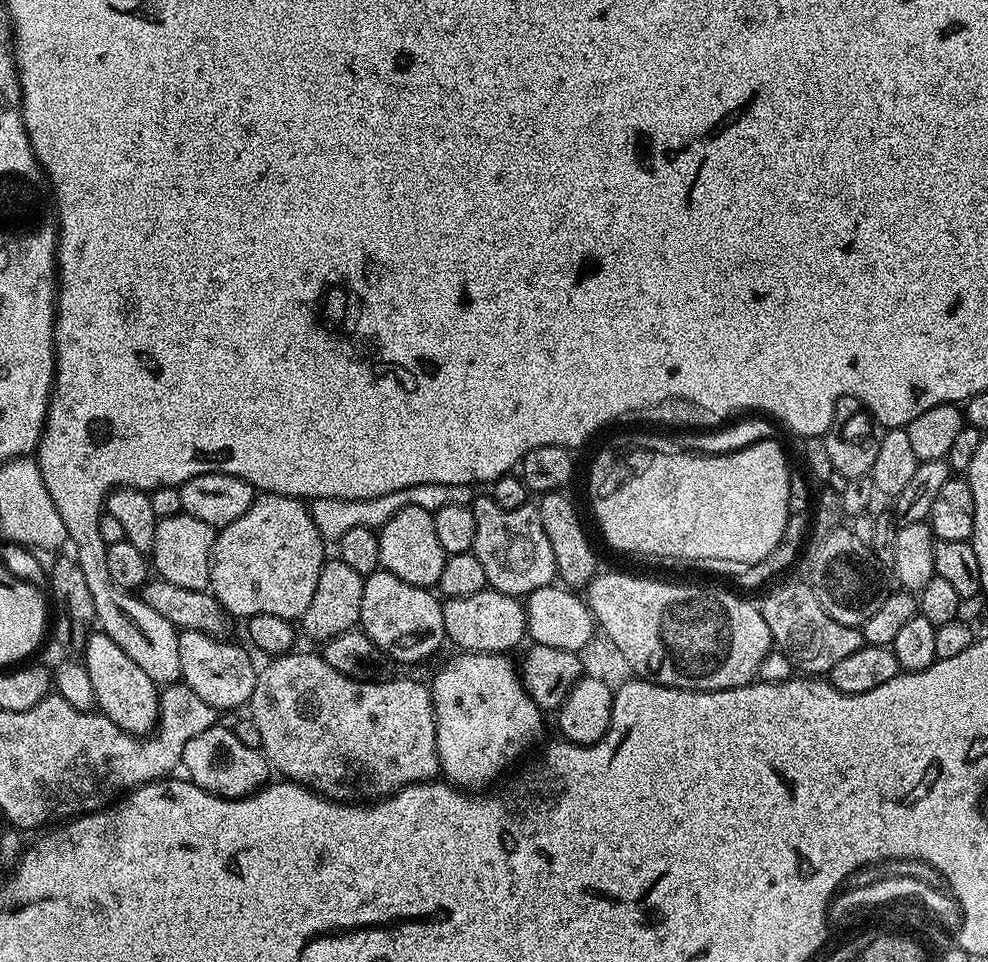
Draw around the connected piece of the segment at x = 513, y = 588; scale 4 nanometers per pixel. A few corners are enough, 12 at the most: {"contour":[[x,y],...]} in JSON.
{"contour":[[537,505],[470,507],[473,552],[493,591],[520,598],[555,581]]}

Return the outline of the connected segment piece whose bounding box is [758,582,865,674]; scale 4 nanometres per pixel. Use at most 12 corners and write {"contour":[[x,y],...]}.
{"contour":[[806,582],[758,607],[793,669],[828,674],[865,647]]}

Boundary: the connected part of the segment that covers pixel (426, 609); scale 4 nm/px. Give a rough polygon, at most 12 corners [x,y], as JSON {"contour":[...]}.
{"contour":[[364,577],[359,627],[404,664],[446,640],[437,593]]}

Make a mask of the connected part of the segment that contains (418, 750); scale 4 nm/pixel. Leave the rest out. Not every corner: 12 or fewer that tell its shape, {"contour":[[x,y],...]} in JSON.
{"contour":[[293,650],[246,708],[269,765],[341,802],[441,775],[427,683]]}

